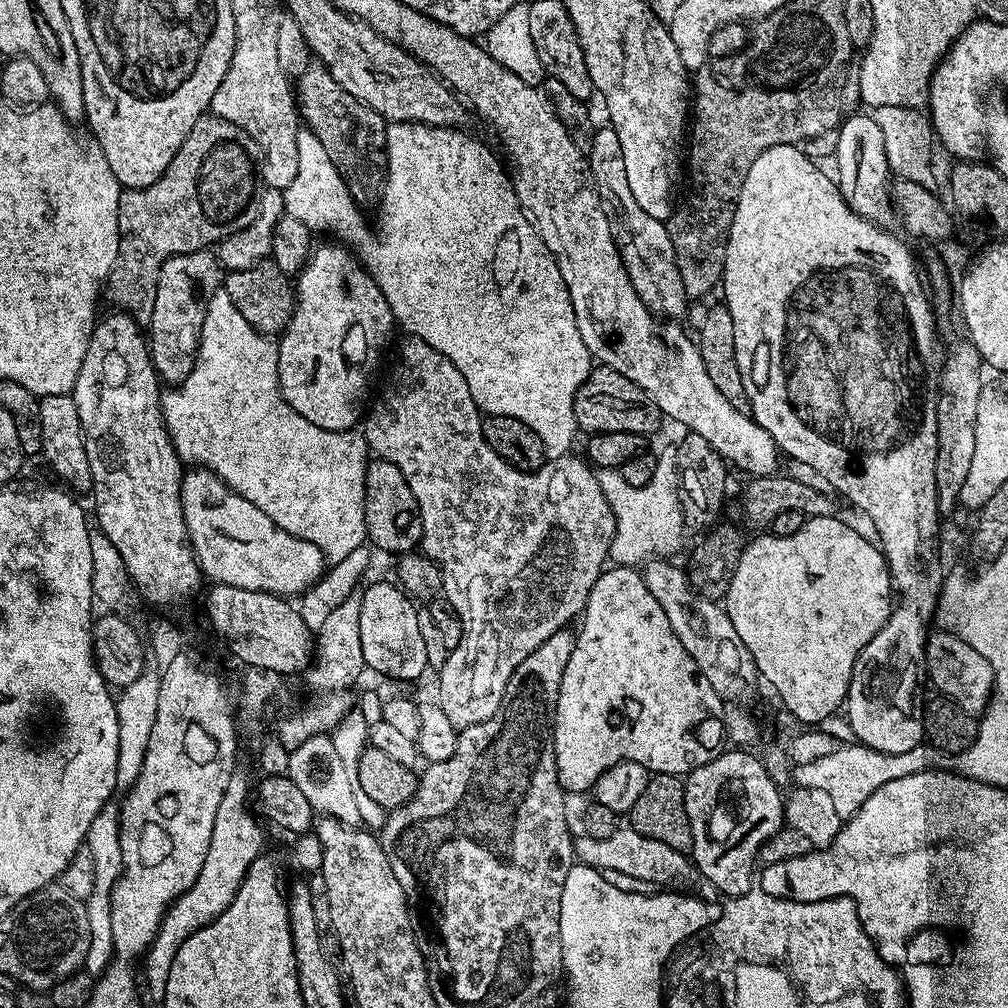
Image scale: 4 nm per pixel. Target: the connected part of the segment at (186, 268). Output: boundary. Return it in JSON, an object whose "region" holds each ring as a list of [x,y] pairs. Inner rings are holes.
{"region":[[[211,251],[171,256],[158,274],[154,310],[150,321],[150,351],[156,375],[165,385],[183,385],[194,370],[200,350],[200,335],[208,317],[208,303],[222,288],[222,267]]]}

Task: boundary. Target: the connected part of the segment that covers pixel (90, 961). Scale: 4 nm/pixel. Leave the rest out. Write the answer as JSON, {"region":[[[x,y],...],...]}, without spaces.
{"region":[[[108,803],[98,814],[98,818],[91,821],[86,847],[90,850],[90,858],[94,858],[94,890],[86,901],[90,922],[90,950],[86,950],[83,971],[96,978],[108,969],[108,963],[112,960],[114,950],[114,930],[111,926],[112,891],[124,872],[120,841],[120,809],[115,803]]]}

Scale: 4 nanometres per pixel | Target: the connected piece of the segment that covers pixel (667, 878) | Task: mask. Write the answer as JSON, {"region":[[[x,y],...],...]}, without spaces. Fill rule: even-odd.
{"region":[[[622,826],[617,832],[610,834],[610,838],[577,835],[574,840],[574,856],[579,863],[589,864],[590,867],[598,868],[601,872],[618,870],[652,886],[676,886],[679,880],[686,879],[694,872],[693,865],[685,853],[670,850],[670,846],[638,834],[631,826]]]}

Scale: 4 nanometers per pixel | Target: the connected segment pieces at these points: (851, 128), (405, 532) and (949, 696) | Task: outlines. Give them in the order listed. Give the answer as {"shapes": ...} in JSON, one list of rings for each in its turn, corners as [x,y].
{"shapes":[[[[871,115],[852,116],[841,123],[840,137],[834,153],[836,160],[835,179],[844,200],[860,216],[873,222],[884,222],[890,216],[890,171],[886,158],[882,131],[879,130]]],[[[369,459],[366,482],[362,485],[362,528],[373,545],[384,552],[403,554],[413,551],[422,541],[420,507],[410,494],[410,482],[394,462]]],[[[936,630],[928,637],[928,645],[924,651],[924,666],[927,679],[932,679],[932,684],[937,688],[939,695],[945,700],[951,700],[968,716],[981,717],[984,715],[984,708],[988,705],[988,700],[992,697],[992,687],[994,686],[994,670],[974,646],[966,646],[960,636],[955,636],[943,630]]]]}

